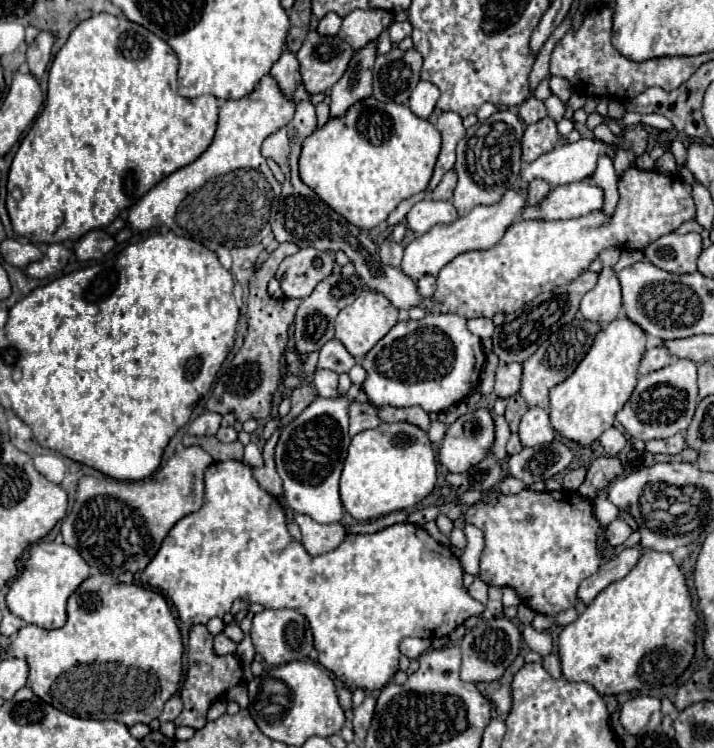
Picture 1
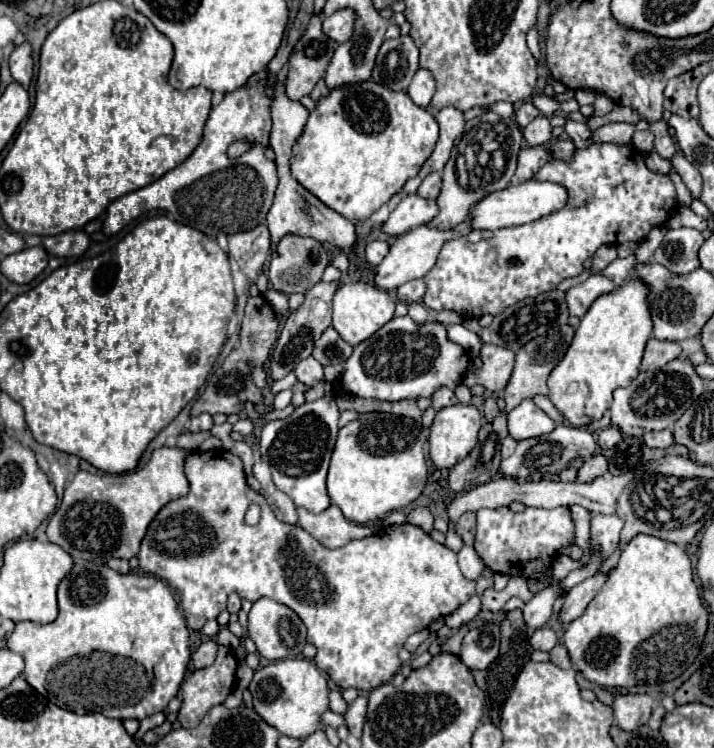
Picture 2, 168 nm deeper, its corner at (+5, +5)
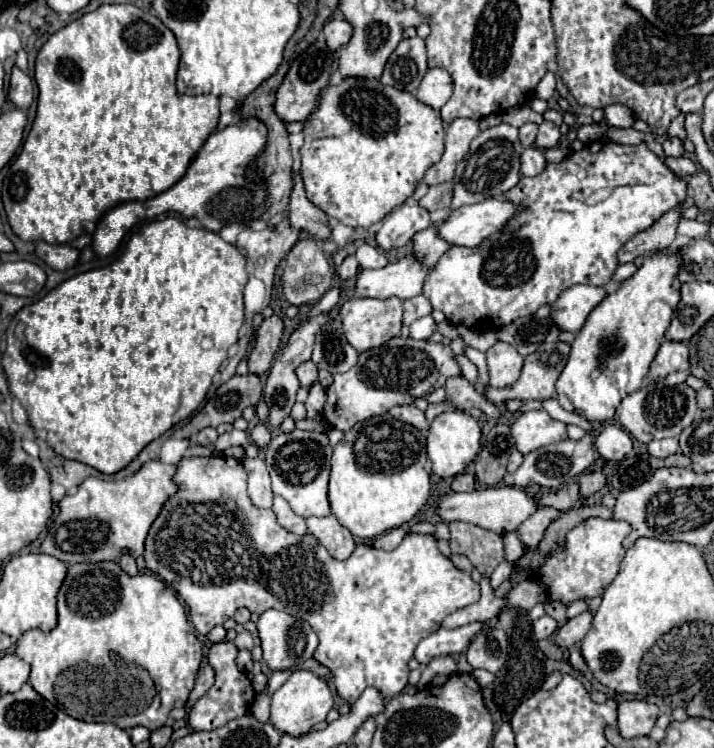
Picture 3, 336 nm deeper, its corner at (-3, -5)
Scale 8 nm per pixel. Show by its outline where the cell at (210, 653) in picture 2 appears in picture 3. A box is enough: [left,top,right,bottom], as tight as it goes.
[187,664,215,706]

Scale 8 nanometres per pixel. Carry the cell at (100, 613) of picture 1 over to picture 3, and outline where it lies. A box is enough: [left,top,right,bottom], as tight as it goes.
[17,562,203,730]

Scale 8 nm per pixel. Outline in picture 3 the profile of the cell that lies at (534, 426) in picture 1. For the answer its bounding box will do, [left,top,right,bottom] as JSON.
[511,410,567,454]

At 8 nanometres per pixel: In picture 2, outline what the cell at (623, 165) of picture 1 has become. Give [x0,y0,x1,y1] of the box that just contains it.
[593,122,635,144]

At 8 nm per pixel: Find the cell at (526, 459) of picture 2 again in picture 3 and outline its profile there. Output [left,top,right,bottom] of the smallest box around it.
[503,434,595,488]

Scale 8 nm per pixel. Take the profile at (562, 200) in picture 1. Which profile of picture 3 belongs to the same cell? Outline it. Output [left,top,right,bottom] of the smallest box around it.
[439,198,523,248]

